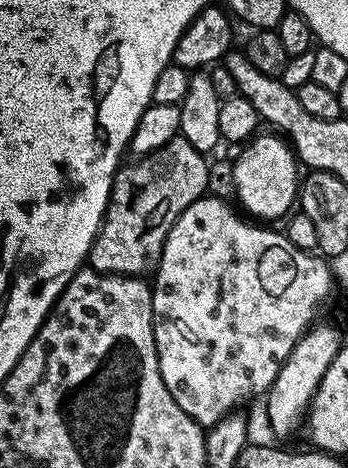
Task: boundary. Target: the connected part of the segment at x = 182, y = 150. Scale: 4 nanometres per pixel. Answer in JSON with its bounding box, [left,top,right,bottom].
[86,135,209,277]

